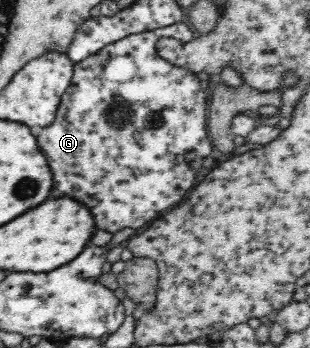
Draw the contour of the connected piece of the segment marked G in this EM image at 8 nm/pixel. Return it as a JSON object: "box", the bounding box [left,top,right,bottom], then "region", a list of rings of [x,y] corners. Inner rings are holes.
{"box":[37,22,215,234],"region":[[[175,22],[171,26],[165,26],[165,28],[158,28],[141,34],[130,34],[123,40],[104,46],[97,54],[85,57],[75,63],[70,85],[67,86],[63,94],[55,122],[51,126],[39,130],[39,134],[37,134],[37,142],[41,146],[41,150],[45,152],[45,156],[49,160],[49,166],[53,170],[53,178],[55,178],[55,192],[57,194],[55,196],[51,194],[51,198],[57,198],[59,194],[63,194],[63,196],[71,196],[71,198],[83,202],[91,210],[97,230],[105,230],[114,234],[123,228],[136,230],[147,225],[149,220],[154,220],[156,216],[160,216],[160,214],[165,212],[166,208],[171,209],[176,203],[183,200],[187,190],[193,189],[197,184],[196,179],[199,175],[187,162],[185,154],[193,151],[195,154],[205,157],[214,155],[215,152],[211,138],[209,138],[207,133],[207,94],[204,94],[203,88],[201,88],[201,81],[197,78],[196,73],[191,72],[189,69],[175,68],[167,60],[163,61],[156,49],[157,42],[161,37],[171,37],[183,42],[189,42],[194,39],[193,32],[189,29],[189,26],[182,22]]]}

